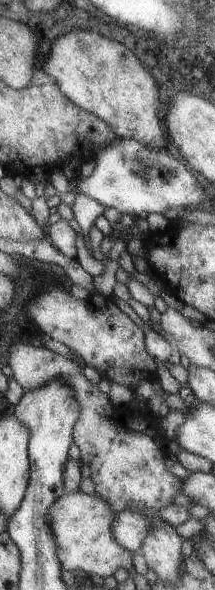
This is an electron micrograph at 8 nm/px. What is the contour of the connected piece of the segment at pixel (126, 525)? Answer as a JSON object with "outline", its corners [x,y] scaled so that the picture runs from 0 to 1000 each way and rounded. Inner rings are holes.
{"outline":[[[567,864],[540,871],[530,883],[530,910],[558,924],[595,934],[628,937],[660,927],[688,898],[726,883],[721,878],[684,878],[614,864]]]}

